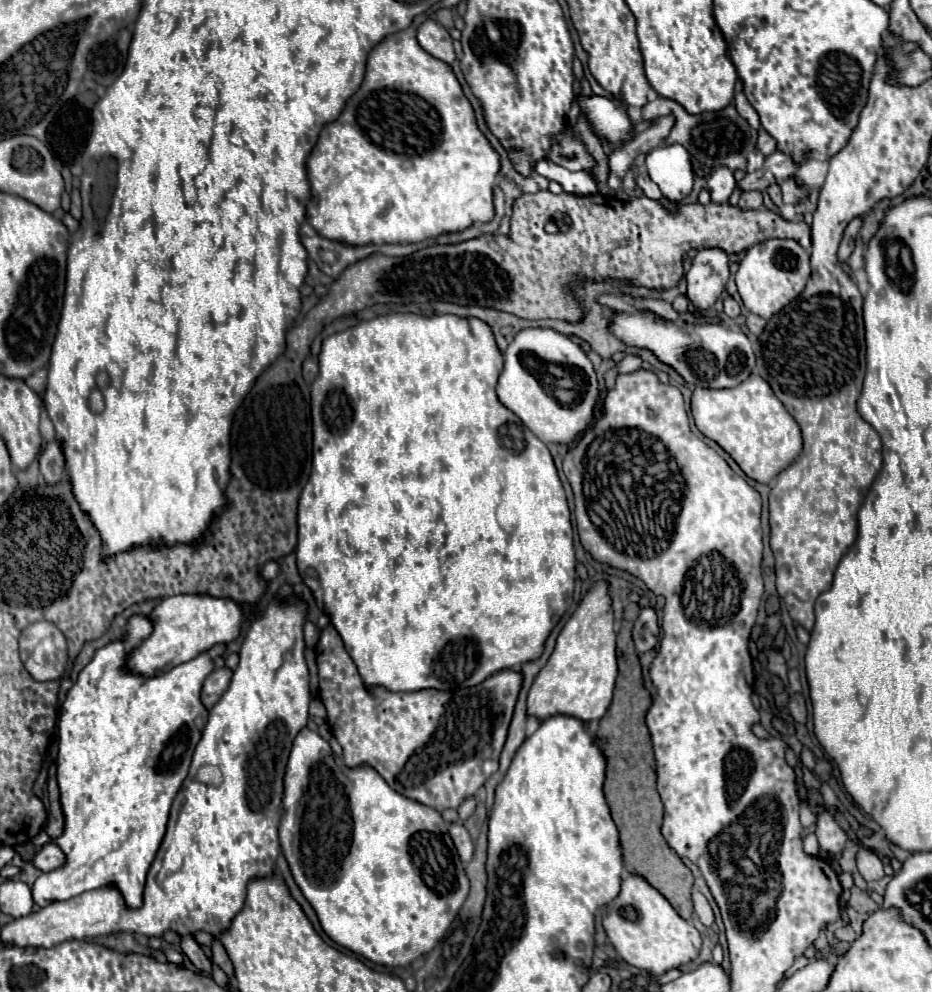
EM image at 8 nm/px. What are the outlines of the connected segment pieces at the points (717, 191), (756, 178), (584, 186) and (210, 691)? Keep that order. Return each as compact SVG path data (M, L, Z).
M720 166L718 170L714 170L712 176L708 178L708 192L714 204L726 204L734 188L736 188L736 182L734 182L732 170L726 166Z
M774 152L766 158L764 166L752 174L746 174L746 178L738 184L740 190L760 190L764 192L772 184L780 184L786 178L794 176L798 172L798 164L792 162L790 156L782 152Z
M536 160L534 170L538 174L546 176L548 180L560 182L562 188L570 194L596 194L598 192L598 186L588 172L570 172L562 166L548 162L548 160Z
M220 668L220 670L214 670L212 674L208 674L208 678L204 680L204 686L202 686L202 704L206 710L210 710L214 706L214 702L218 702L218 698L224 694L226 686L230 684L230 678L232 678L232 672L226 668Z

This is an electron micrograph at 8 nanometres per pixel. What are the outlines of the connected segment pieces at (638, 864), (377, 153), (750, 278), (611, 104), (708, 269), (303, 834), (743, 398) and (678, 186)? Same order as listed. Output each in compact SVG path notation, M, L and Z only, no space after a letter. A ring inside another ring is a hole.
M636 604L626 606L622 628L616 638L618 678L616 678L616 688L614 688L614 700L606 716L600 720L598 730L594 732L594 740L606 758L604 796L610 806L616 828L620 832L624 868L630 874L642 876L646 882L650 882L684 920L690 920L692 918L690 892L692 892L694 878L690 870L682 864L678 854L666 844L666 840L660 834L662 812L660 812L660 796L656 792L654 754L652 754L650 734L644 722L644 716L646 716L646 710L650 708L652 698L642 684L642 668L640 668L634 642L632 642L632 626L634 626L636 616L638 616L638 606ZM612 744L618 744L618 746L612 746Z
M412 26L406 28L406 30L400 30L400 32L394 32L394 34L386 36L368 54L366 76L364 76L364 82L362 82L360 90L350 98L350 102L346 104L346 108L340 114L340 118L330 122L328 126L324 126L324 130L320 132L318 144L314 146L312 154L310 154L308 162L306 162L306 168L308 168L308 178L310 178L310 184L312 184L312 204L308 204L308 222L324 238L332 238L332 240L346 242L346 244L352 244L352 246L422 242L426 238L436 238L436 236L446 234L446 232L462 232L468 226L472 226L474 222L482 222L484 224L484 222L490 222L494 218L494 194L492 194L492 188L494 188L496 176L500 172L500 156L492 148L488 138L480 132L480 128L476 124L474 110L472 110L468 98L464 96L462 86L456 80L452 68L446 62L426 54L426 50L422 50L422 46L418 46L416 28L412 28Z
M774 238L756 244L746 252L736 272L736 286L744 306L752 314L768 320L770 316L778 314L786 304L790 304L796 296L802 294L808 276L810 276L810 252L806 252L794 240Z
M580 96L580 108L582 112L586 112L586 118L598 136L604 136L610 142L630 140L630 118L626 106L618 100Z
M698 250L692 268L686 272L690 302L700 310L708 310L720 298L728 276L728 254L724 250Z
M302 728L298 732L298 736L294 738L294 744L292 744L292 752L290 752L288 766L286 766L286 776L284 776L284 816L282 816L282 822L280 822L278 830L280 830L282 854L284 854L284 858L290 866L290 872L292 872L296 884L300 886L304 898L314 908L322 930L336 944L352 950L354 954L360 954L360 956L368 958L374 964L380 964L380 966L410 966L414 960L418 960L426 952L434 950L434 946L442 940L442 936L446 934L446 930L454 922L458 910L462 908L462 902L466 900L470 882L468 882L468 876L464 872L464 866L458 858L458 852L452 844L452 838L446 830L446 822L442 820L442 816L434 808L422 806L420 802L414 802L414 800L394 792L374 768L370 768L370 766L346 768L342 762L338 762L334 758L334 754L330 750L330 744L326 740L322 740L318 736L318 732L312 732L310 728Z
M756 372L730 390L696 388L691 397L691 415L696 428L722 446L742 472L762 484L770 484L802 450L800 426L788 410L774 398L768 382Z
M658 146L646 156L646 168L652 182L658 184L664 198L674 204L684 202L694 184L694 174L690 166L690 154L684 146Z

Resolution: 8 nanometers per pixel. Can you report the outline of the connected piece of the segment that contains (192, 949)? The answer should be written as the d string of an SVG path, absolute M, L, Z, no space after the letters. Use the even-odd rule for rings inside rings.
M192 934L182 936L182 940L180 940L180 948L182 948L182 952L190 958L190 962L192 962L198 970L208 972L208 974L212 972L212 964L210 964L210 960L206 958L204 950L200 948L200 944L194 940L194 936L192 936Z

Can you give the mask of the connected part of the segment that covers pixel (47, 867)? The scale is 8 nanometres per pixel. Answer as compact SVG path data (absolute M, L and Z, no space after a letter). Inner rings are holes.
M52 842L44 844L32 858L32 864L42 872L50 872L50 870L62 866L62 862L64 862L62 850L58 850L58 846L52 844Z

